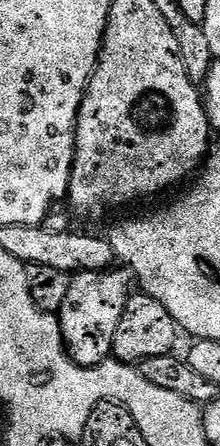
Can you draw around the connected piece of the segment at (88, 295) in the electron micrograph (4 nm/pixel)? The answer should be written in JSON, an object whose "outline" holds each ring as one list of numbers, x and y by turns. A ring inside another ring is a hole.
{"outline":[[120,268,72,275,66,301,62,304,58,317,66,357,74,360,74,364,97,366,112,358,114,332,118,332,118,323,122,321,122,312,126,312,130,297,128,282,130,283,129,275]]}

